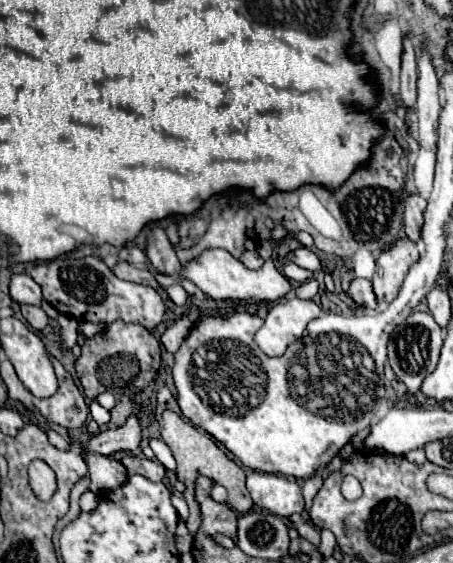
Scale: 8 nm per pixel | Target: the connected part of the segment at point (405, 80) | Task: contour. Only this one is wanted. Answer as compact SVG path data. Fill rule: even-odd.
M410 34L404 36L404 52L402 52L402 72L400 72L400 96L406 108L414 108L416 104L416 56Z

